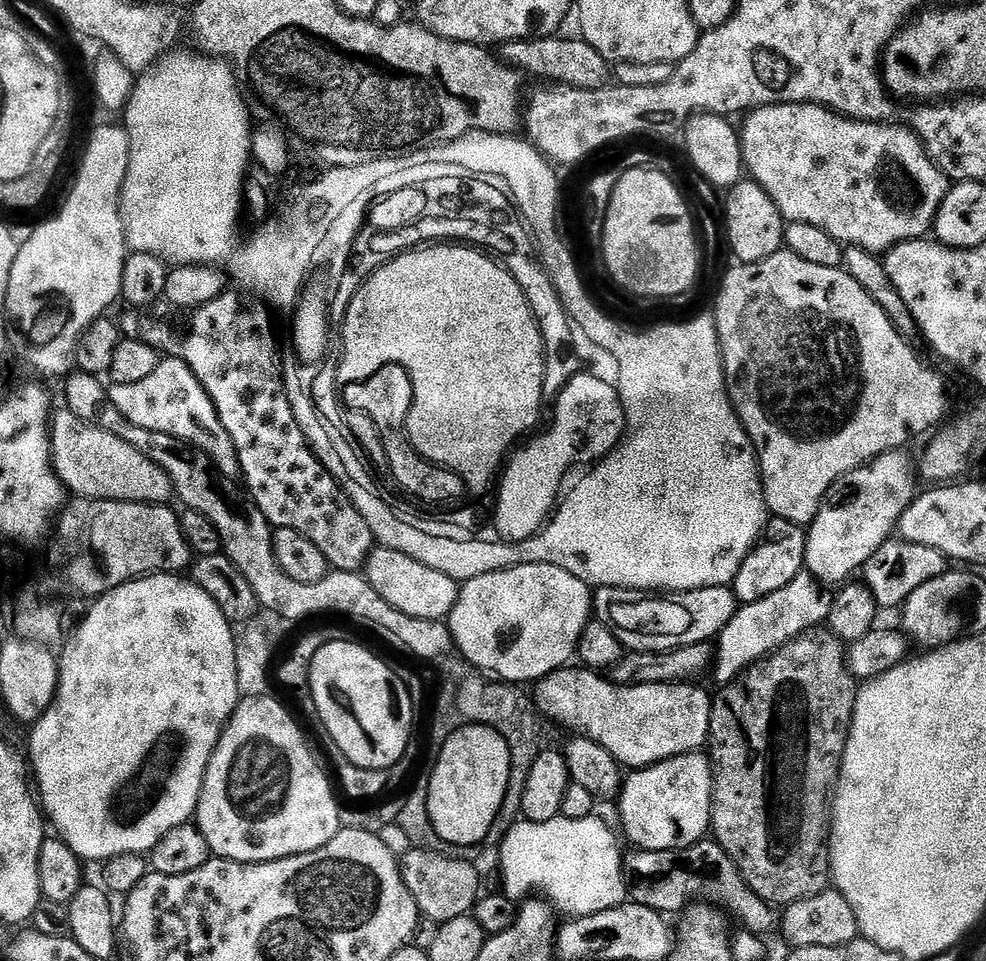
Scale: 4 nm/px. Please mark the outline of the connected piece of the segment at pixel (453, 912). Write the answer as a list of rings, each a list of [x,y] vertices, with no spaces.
[[[416,848],[406,852],[405,856],[403,857],[401,855],[398,860],[400,865],[400,877],[404,879],[406,890],[414,898],[417,913],[419,913],[423,919],[425,916],[426,919],[433,920],[433,925],[439,926],[446,923],[447,920],[453,920],[459,916],[469,915],[469,913],[475,909],[476,901],[482,892],[482,889],[480,889],[482,877],[475,863],[458,861],[449,856],[424,852],[421,849]]]

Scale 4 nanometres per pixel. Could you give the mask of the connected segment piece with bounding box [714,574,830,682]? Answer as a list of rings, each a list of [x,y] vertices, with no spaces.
[[[801,574],[782,586],[782,590],[774,590],[774,594],[753,604],[737,607],[736,616],[719,635],[724,639],[724,672],[714,672],[715,679],[720,682],[736,679],[732,668],[741,673],[748,665],[776,651],[788,640],[827,621],[830,600],[820,593],[819,587],[821,585],[812,576]]]

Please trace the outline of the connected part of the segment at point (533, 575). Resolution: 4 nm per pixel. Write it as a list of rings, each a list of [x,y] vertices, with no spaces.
[[[515,564],[513,568],[487,572],[473,580],[463,581],[456,593],[456,605],[446,617],[446,628],[449,633],[452,631],[450,639],[458,652],[460,648],[461,654],[476,667],[473,669],[513,686],[531,685],[565,667],[571,661],[568,659],[577,655],[580,636],[593,612],[593,589],[574,578],[574,574],[553,564]]]

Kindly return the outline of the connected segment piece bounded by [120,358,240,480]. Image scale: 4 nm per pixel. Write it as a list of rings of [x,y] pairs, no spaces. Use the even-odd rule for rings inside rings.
[[[176,358],[173,364],[161,363],[148,378],[132,384],[132,392],[124,392],[124,408],[120,412],[132,424],[172,436],[180,443],[199,450],[221,477],[224,475],[226,479],[232,480],[240,476],[234,442],[218,418],[214,402],[183,358]]]

